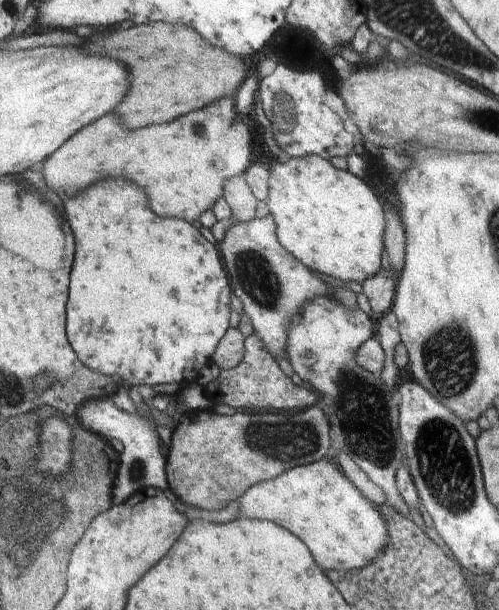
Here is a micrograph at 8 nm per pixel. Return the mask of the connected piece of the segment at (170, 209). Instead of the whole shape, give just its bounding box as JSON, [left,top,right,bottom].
[41,96,251,223]

